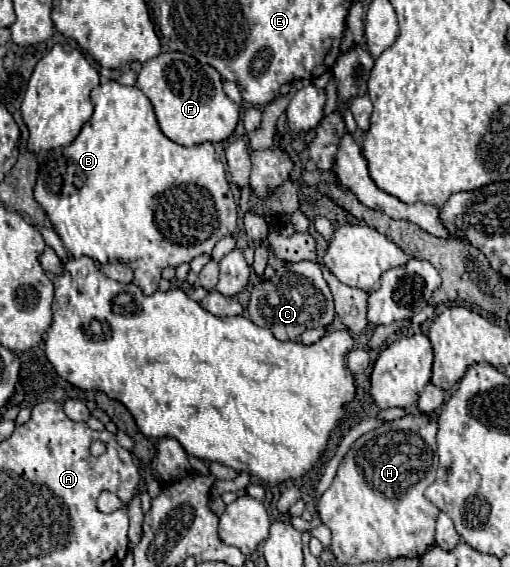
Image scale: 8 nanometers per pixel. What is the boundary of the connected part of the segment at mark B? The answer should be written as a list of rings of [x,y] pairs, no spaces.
[[[102,82],[100,86],[96,86],[92,90],[92,104],[94,104],[94,114],[92,118],[84,124],[82,132],[76,136],[76,140],[68,146],[62,148],[52,148],[48,152],[42,152],[40,156],[40,170],[38,170],[38,180],[34,186],[34,200],[40,204],[40,208],[46,212],[48,220],[52,222],[56,234],[62,238],[64,246],[68,248],[68,252],[74,258],[80,256],[88,256],[98,264],[106,264],[110,260],[120,260],[124,264],[128,264],[134,270],[134,284],[140,286],[140,290],[150,296],[152,292],[158,290],[158,282],[160,282],[160,274],[164,268],[168,266],[180,266],[182,262],[192,262],[192,258],[202,256],[202,254],[210,254],[214,244],[218,240],[222,240],[228,234],[234,234],[236,230],[236,218],[238,218],[238,210],[236,210],[236,202],[234,196],[230,192],[230,184],[226,180],[226,170],[224,164],[220,160],[220,156],[216,154],[214,146],[210,142],[186,148],[180,146],[176,142],[172,142],[170,138],[166,138],[156,122],[154,110],[150,100],[140,92],[140,88],[136,86],[124,86],[118,82]]]

